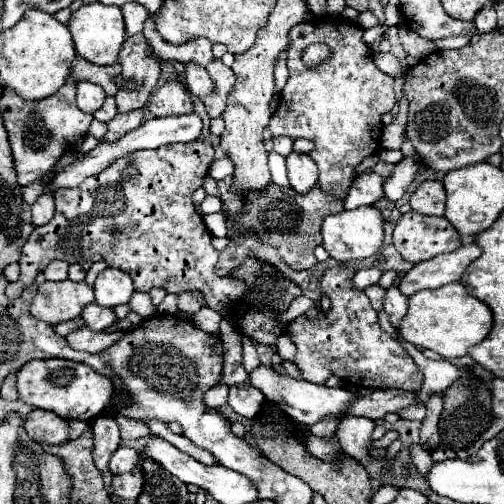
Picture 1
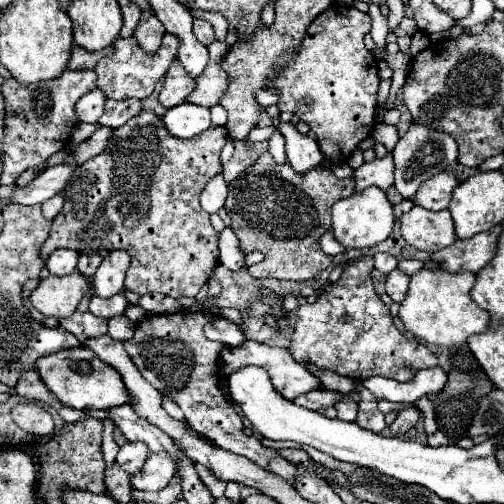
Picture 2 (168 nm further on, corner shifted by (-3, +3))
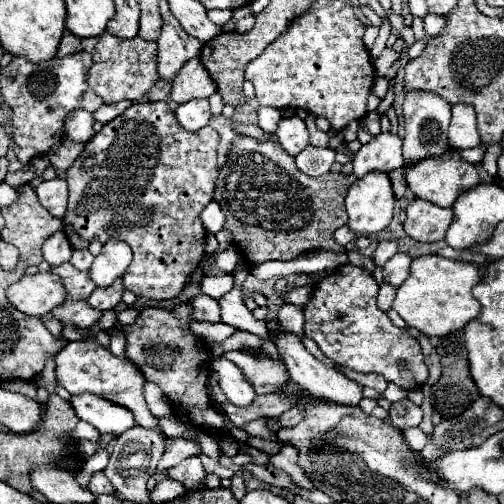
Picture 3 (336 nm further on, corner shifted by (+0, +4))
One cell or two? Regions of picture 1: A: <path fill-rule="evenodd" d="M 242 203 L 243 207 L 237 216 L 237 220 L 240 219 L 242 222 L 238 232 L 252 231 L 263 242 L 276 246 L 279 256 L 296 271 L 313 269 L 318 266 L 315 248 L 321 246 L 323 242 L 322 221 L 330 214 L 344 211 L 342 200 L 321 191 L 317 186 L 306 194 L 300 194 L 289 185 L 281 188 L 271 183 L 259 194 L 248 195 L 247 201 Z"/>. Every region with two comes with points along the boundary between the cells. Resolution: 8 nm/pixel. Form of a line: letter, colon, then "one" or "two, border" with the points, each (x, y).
A: one

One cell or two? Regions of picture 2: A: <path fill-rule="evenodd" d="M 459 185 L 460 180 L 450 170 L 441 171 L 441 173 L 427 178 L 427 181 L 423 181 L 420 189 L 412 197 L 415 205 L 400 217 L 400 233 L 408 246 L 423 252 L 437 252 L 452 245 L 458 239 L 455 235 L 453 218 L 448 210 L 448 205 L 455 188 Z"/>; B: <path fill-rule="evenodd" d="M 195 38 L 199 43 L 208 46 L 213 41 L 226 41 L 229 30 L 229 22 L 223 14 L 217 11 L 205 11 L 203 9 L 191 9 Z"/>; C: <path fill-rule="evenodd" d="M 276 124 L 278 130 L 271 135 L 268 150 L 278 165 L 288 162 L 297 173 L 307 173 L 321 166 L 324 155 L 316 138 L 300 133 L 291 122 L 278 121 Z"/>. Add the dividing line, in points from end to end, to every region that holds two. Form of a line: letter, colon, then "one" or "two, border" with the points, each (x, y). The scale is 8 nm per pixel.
A: two, border (415, 205), (418, 204), (431, 210), (447, 209)
B: two, border (194, 18), (206, 20), (211, 25), (216, 39)
C: two, border (278, 130), (284, 140), (285, 155), (288, 161)

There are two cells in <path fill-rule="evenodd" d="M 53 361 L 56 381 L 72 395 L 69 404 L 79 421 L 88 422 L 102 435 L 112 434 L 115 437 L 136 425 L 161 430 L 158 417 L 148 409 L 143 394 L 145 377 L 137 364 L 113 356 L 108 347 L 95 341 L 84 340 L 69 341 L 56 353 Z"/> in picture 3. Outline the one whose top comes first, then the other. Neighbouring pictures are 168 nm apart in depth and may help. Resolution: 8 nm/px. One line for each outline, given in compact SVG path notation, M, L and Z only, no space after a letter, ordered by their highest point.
M84 340L69 341L64 348L56 353L53 361L55 362L56 381L71 395L95 394L113 404L128 408L136 418L137 425L147 429L161 430L158 417L148 409L143 394L145 377L137 364L113 356L108 347L101 346L95 341Z
M95 394L71 396L69 404L76 411L79 421L88 422L100 433L120 437L122 433L137 425L136 418L128 408L113 404Z

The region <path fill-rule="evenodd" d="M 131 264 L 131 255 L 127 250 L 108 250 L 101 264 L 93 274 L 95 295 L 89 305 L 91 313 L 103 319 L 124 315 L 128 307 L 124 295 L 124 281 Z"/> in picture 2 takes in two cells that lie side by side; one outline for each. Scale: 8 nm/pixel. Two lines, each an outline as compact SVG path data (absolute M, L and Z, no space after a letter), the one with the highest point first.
M108 250L108 255L102 258L92 275L95 295L108 298L125 292L124 281L130 264L131 255L127 250Z
M116 293L112 297L104 298L94 295L90 301L89 309L95 316L103 317L103 319L111 319L116 315L124 315L124 311L128 307L127 299L122 293Z

